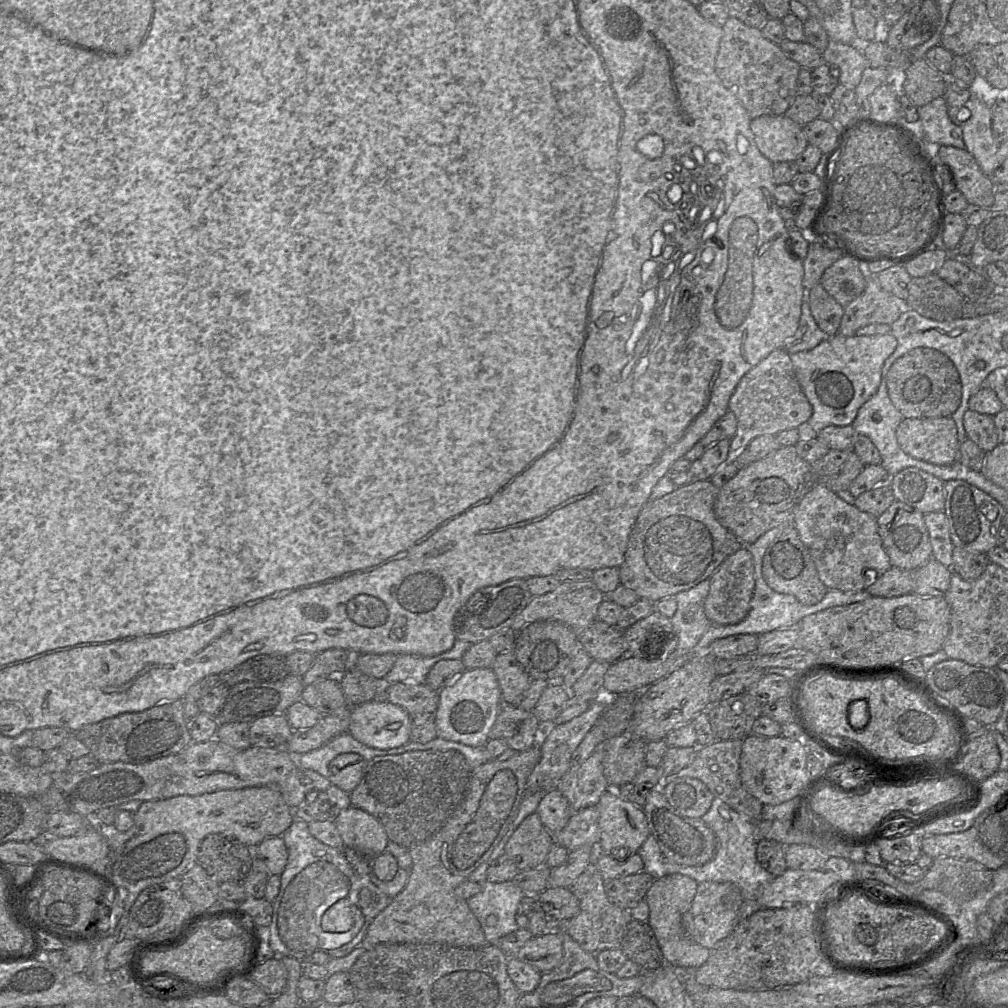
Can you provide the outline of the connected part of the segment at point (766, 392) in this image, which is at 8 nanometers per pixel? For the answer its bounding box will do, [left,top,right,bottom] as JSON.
[728,349,812,459]

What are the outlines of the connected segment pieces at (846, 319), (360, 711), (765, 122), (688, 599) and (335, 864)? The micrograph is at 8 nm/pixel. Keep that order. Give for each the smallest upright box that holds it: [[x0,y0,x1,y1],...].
[[838,273,906,336],[348,700,412,750],[750,115,808,162],[671,579,712,654],[268,819,392,960]]

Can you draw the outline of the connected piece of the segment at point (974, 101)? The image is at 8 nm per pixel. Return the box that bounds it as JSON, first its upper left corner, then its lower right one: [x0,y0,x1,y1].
[961,93,1000,176]

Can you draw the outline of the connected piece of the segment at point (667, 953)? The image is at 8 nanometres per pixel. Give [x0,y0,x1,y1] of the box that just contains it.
[645,873,710,970]

